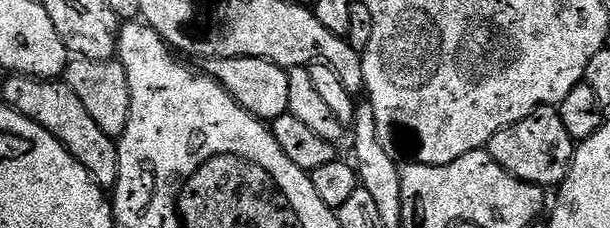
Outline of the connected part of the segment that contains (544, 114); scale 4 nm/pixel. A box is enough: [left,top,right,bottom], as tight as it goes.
[487,106,576,189]

